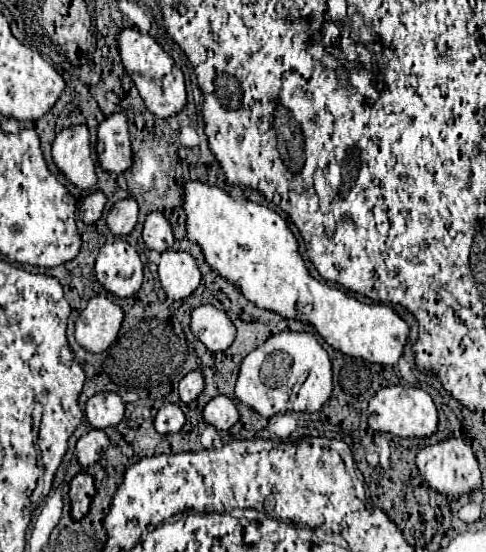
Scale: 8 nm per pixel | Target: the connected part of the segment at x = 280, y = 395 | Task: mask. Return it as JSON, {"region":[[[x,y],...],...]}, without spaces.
{"region":[[[283,331],[269,337],[243,359],[235,383],[235,397],[265,419],[285,411],[313,413],[331,397],[331,377],[331,359],[311,333]]]}

